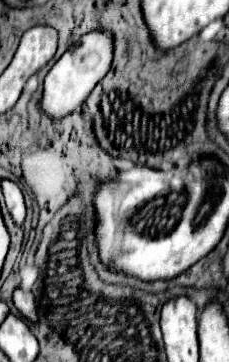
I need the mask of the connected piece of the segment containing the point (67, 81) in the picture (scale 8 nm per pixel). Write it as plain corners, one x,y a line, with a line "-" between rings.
97,28
93,32
87,32
77,46
69,48
49,70
45,78
45,90
43,90
43,112
49,114
51,118
63,118
69,112
73,112
81,102
87,100
91,90
103,76
109,72
111,62
113,62
113,42
115,36
107,28

